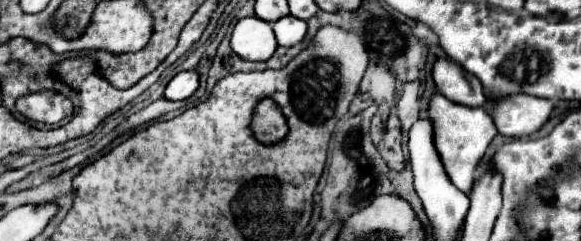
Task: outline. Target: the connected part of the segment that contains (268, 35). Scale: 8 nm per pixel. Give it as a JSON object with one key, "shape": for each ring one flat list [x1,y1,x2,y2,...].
{"shape":[[244,17,234,25,230,47,246,61,266,61,272,57,278,43,268,21,258,17]]}

